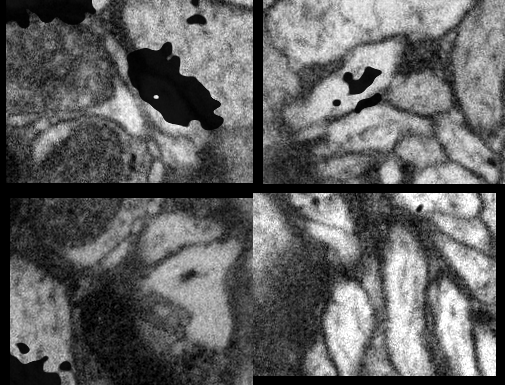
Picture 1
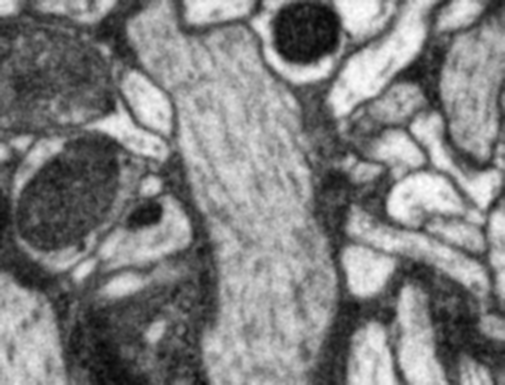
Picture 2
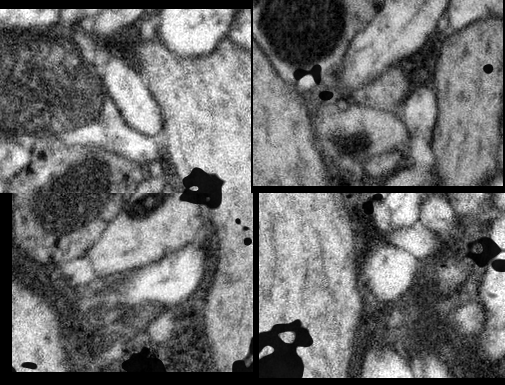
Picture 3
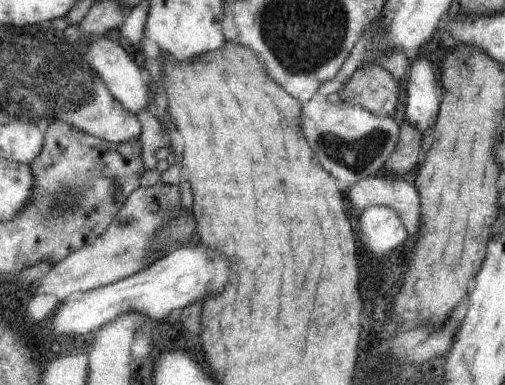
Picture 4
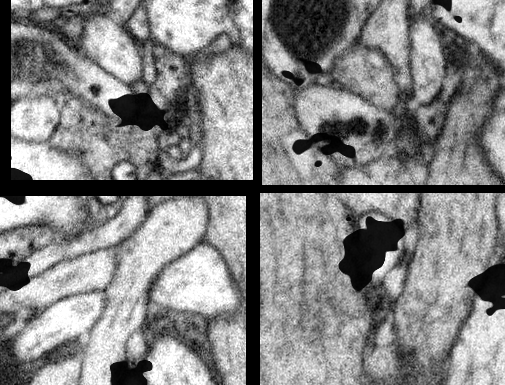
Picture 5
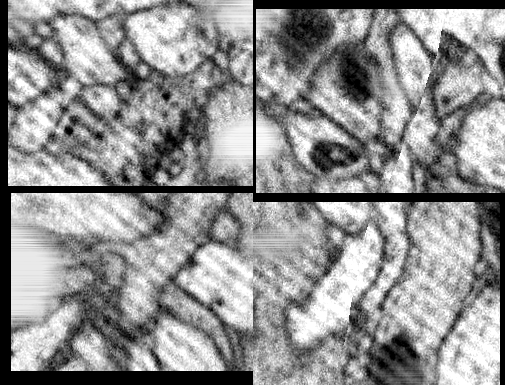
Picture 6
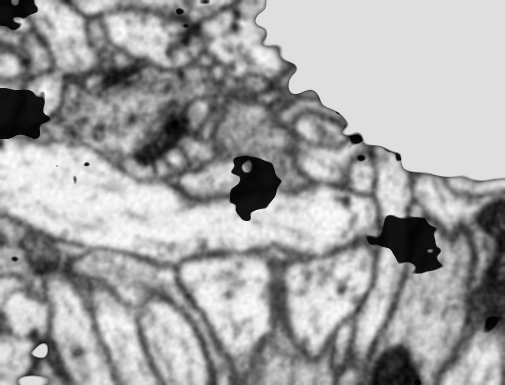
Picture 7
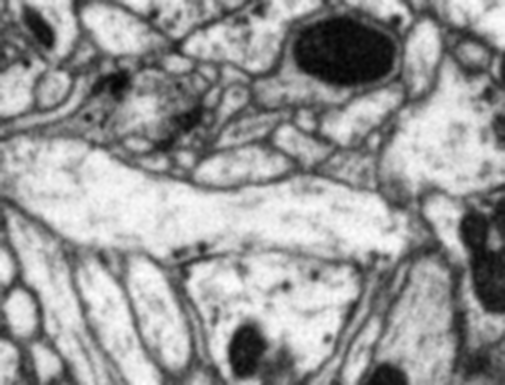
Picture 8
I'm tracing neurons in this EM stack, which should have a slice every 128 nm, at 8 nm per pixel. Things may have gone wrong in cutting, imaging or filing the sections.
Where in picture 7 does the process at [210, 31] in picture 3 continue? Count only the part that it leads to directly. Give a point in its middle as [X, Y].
[169, 43]

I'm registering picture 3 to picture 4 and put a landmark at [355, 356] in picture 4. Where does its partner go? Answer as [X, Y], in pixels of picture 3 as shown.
[361, 348]

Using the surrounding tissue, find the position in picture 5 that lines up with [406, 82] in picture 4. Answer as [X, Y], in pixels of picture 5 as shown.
[415, 74]

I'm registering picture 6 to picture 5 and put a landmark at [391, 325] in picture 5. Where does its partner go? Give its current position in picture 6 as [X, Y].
[380, 323]

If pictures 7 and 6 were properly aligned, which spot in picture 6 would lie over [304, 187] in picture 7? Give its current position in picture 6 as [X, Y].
[296, 208]

